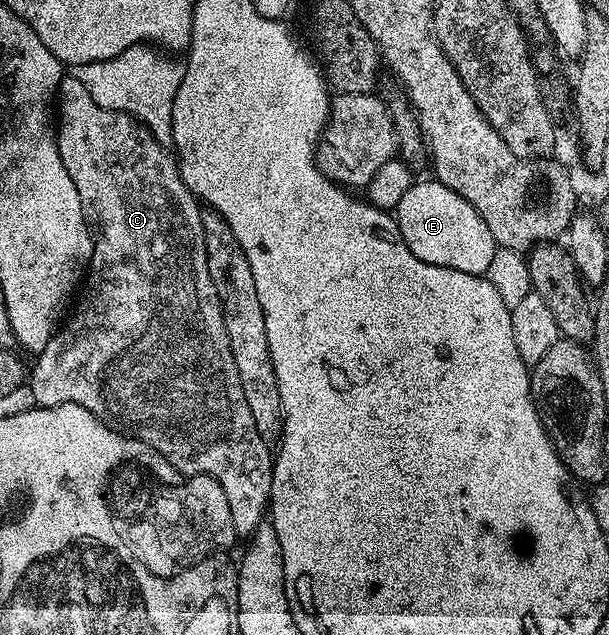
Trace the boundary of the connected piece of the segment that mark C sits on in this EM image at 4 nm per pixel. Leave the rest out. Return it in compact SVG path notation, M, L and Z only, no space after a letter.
M66 73L62 76L62 81L58 85L58 93L56 96L56 138L58 140L58 148L60 149L60 161L64 161L64 169L68 169L68 177L72 177L72 185L76 185L76 193L80 193L80 201L82 202L82 210L86 212L86 217L91 228L96 229L93 236L94 252L90 258L90 266L84 275L84 282L80 287L80 294L77 296L76 302L73 304L72 310L69 312L68 318L65 320L64 326L56 332L52 337L52 341L48 341L48 345L43 351L37 352L34 363L34 371L29 372L28 385L34 394L34 402L39 407L55 407L56 405L64 405L65 403L75 403L84 409L88 409L93 415L97 415L99 419L113 420L126 427L134 428L138 435L147 439L150 443L154 443L160 451L165 451L178 467L186 468L186 471L202 471L213 472L216 481L220 481L220 485L224 489L224 497L228 497L228 509L232 509L232 518L238 525L239 531L249 531L253 535L255 529L264 522L268 515L270 505L270 486L272 485L272 462L271 448L260 437L260 433L256 429L256 421L252 417L252 412L248 409L248 401L244 401L244 389L240 389L240 377L236 373L236 361L232 361L232 345L228 345L228 329L224 329L224 317L220 309L220 297L216 293L216 285L212 285L212 277L208 273L208 261L206 260L206 250L204 249L204 229L202 228L203 208L200 206L199 200L195 199L194 194L184 185L184 181L178 176L177 162L172 158L171 152L160 146L152 137L152 133L137 119L131 115L125 115L119 111L112 109L104 109L100 105L96 105L96 101L92 101L92 97L88 97L88 89L84 89L84 85L80 85L80 81L76 81L73 73Z

